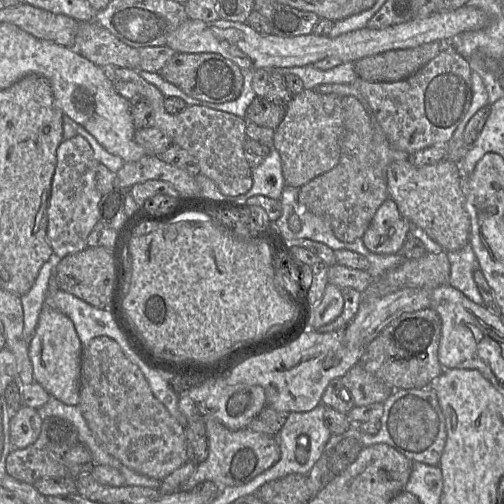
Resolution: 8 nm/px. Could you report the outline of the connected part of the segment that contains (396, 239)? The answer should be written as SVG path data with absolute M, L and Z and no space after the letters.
M388 197L375 213L362 240L366 248L373 253L400 253L410 226L411 223L401 215L393 199Z

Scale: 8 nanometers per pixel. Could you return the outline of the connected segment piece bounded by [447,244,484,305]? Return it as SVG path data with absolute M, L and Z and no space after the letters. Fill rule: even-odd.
M470 244L458 251L448 251L450 262L449 285L462 292L469 300L484 305L481 294L474 281L473 274L479 269L479 263Z

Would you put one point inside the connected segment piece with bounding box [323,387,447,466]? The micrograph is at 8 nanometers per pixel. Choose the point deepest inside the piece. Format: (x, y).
(412, 422)

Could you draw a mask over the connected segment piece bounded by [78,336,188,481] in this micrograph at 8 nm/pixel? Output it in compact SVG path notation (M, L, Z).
M107 336L95 337L87 347L82 347L78 406L89 429L102 448L135 472L162 481L188 461L185 428L154 396L140 368L126 357L115 340Z

